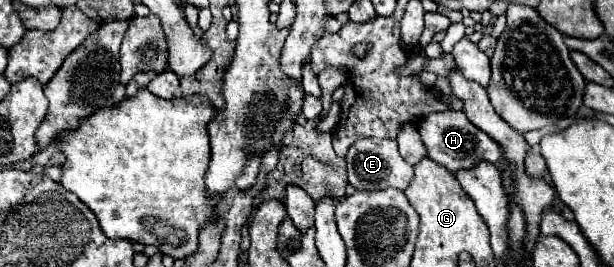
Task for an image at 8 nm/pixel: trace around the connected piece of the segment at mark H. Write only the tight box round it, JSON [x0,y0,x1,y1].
[418,110,502,172]

